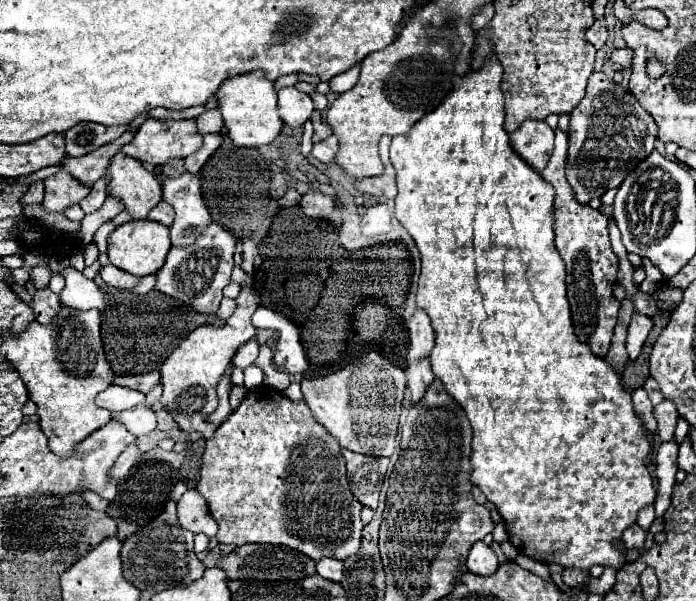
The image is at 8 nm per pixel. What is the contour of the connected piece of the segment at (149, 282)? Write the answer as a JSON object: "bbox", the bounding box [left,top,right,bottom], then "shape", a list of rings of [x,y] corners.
{"bbox":[131,274,155,294],"shape":[[[153,274],[151,276],[143,276],[143,278],[139,278],[137,286],[131,288],[131,292],[135,292],[135,294],[147,294],[153,286],[155,286],[155,276]]]}

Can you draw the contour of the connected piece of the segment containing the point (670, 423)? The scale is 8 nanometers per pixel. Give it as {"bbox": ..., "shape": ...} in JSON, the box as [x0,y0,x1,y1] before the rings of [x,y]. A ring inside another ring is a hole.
{"bbox":[653,400,679,442],"shape":[[[663,400],[661,404],[657,404],[653,408],[653,416],[657,420],[659,438],[663,442],[667,442],[667,438],[673,438],[675,426],[677,426],[677,418],[679,418],[679,412],[675,410],[675,404],[671,400]]]}

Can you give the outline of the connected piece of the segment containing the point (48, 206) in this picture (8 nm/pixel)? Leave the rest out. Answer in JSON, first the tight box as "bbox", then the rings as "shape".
{"bbox":[43,170,89,214],"shape":[[[63,170],[45,178],[43,184],[45,184],[45,210],[47,212],[63,214],[67,208],[79,204],[89,194],[87,186],[79,186],[79,182],[75,182],[71,174],[63,174]]]}

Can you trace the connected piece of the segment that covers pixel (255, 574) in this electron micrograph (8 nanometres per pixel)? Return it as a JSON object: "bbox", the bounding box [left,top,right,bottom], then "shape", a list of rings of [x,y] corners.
{"bbox":[217,544,315,580],"shape":[[[243,544],[229,556],[223,556],[217,568],[225,570],[229,580],[299,580],[315,574],[315,562],[311,558],[293,548],[273,544]]]}

